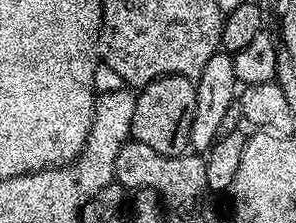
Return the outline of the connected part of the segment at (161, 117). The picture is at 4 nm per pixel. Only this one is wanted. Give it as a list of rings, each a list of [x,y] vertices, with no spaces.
[[[169,74],[165,78],[140,87],[135,94],[135,112],[131,116],[131,138],[139,144],[147,144],[147,148],[155,148],[155,152],[175,156],[186,153],[190,149],[191,122],[195,120],[195,100],[197,99],[197,84],[192,78],[184,78],[178,74]]]

